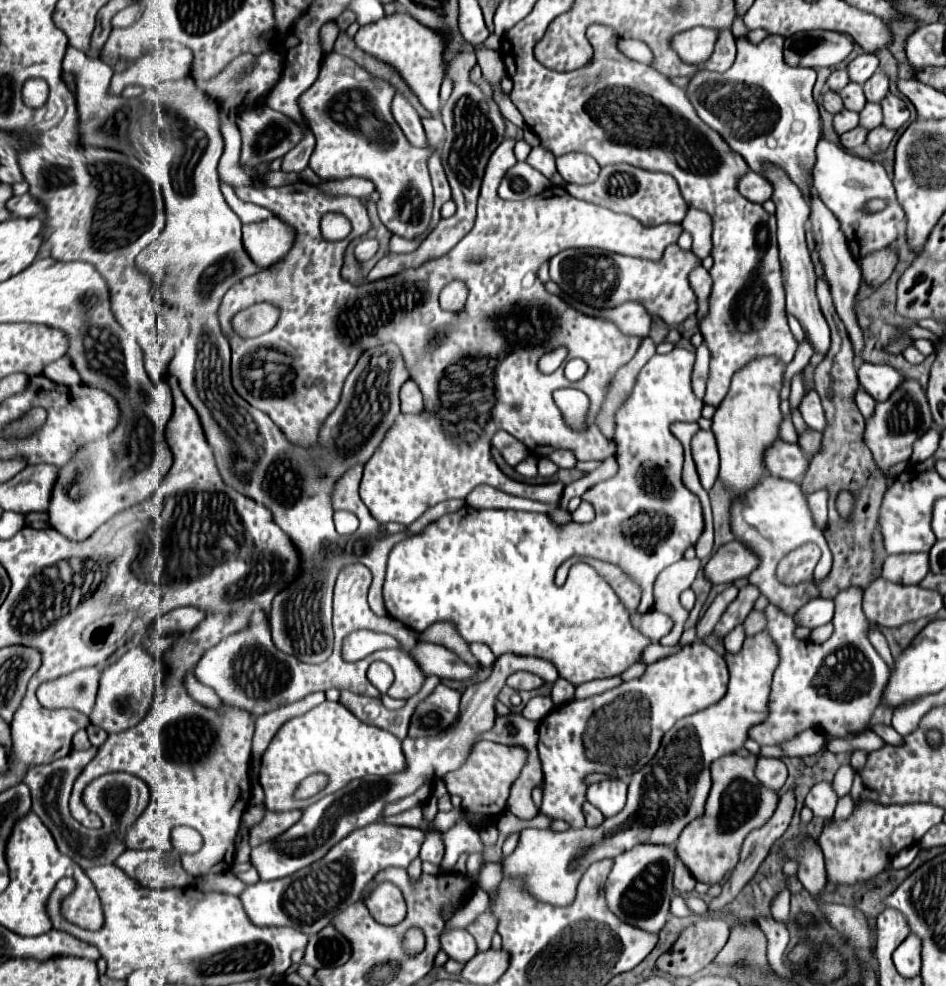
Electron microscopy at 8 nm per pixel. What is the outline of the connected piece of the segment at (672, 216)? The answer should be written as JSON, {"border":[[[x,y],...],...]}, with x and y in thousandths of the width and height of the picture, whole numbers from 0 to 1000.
{"border":[[[663,165],[642,167],[635,171],[633,182],[625,188],[599,188],[597,190],[606,200],[616,204],[633,204],[635,208],[644,210],[646,214],[661,216],[678,224],[682,230],[699,228],[699,226],[720,226],[728,214],[724,202],[718,196],[718,190],[709,177],[703,175],[688,175]]]}

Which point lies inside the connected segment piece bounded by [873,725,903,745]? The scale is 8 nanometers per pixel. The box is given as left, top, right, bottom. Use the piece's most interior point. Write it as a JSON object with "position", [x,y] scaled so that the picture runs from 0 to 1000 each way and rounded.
{"position":[940,744]}

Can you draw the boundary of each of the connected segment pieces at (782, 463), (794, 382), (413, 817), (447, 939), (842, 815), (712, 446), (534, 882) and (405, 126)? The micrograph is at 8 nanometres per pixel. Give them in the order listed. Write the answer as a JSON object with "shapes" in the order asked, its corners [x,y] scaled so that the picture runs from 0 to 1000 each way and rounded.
{"shapes":[[[[821,445],[809,459],[809,474],[817,484],[842,488],[855,476],[855,463],[845,451]]],[[[840,380],[840,382],[836,384],[836,403],[834,403],[834,407],[836,407],[836,415],[838,415],[840,411],[845,411],[845,409],[847,409],[849,401],[851,401],[849,384],[847,384],[847,380]]],[[[439,818],[439,820],[432,820],[432,823],[426,823],[422,827],[415,827],[411,831],[407,831],[407,835],[413,835],[413,837],[430,837],[430,839],[443,839],[445,835],[445,820]]],[[[475,942],[466,946],[466,962],[481,975],[494,977],[502,967],[502,952],[492,942]]],[[[893,806],[893,808],[889,808],[887,814],[885,814],[883,831],[887,831],[887,833],[889,833],[889,831],[895,831],[900,825],[902,825],[902,812],[900,812],[897,806]]],[[[739,437],[730,447],[733,466],[737,472],[737,480],[741,484],[741,492],[749,498],[758,486],[760,478],[760,461],[758,461],[758,447],[754,437]]],[[[802,642],[798,646],[790,646],[785,652],[785,658],[779,664],[766,664],[766,670],[771,674],[771,699],[768,705],[756,713],[754,717],[747,717],[739,723],[733,723],[728,727],[718,729],[709,741],[699,752],[699,758],[695,766],[684,774],[678,782],[669,784],[663,804],[663,816],[648,829],[640,831],[635,839],[631,841],[601,841],[601,843],[574,843],[574,841],[553,841],[549,859],[538,869],[530,871],[532,879],[532,891],[549,891],[553,896],[553,902],[568,914],[582,916],[582,918],[601,918],[608,912],[610,896],[616,887],[616,883],[640,869],[650,869],[659,863],[665,863],[673,855],[688,855],[688,857],[709,857],[716,853],[718,845],[730,831],[737,831],[743,827],[743,818],[752,800],[752,774],[760,770],[762,766],[768,766],[773,762],[779,762],[785,758],[790,749],[790,741],[796,735],[802,735],[811,729],[813,723],[813,703],[815,703],[815,687],[823,672],[821,658],[817,650]]],[[[418,96],[415,104],[413,104],[413,115],[415,115],[420,127],[424,129],[424,133],[428,135],[428,139],[432,141],[434,147],[439,147],[439,149],[451,149],[445,121],[439,115],[439,111],[430,104],[430,100],[426,100],[424,96]]]]}

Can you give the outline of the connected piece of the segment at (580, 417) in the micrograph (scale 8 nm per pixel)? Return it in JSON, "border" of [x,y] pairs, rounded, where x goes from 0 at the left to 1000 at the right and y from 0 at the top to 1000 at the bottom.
{"border":[[[589,395],[585,399],[585,405],[591,411],[591,415],[595,415],[595,423],[604,433],[618,431],[618,421],[623,415],[623,405],[618,399],[610,395]]]}

